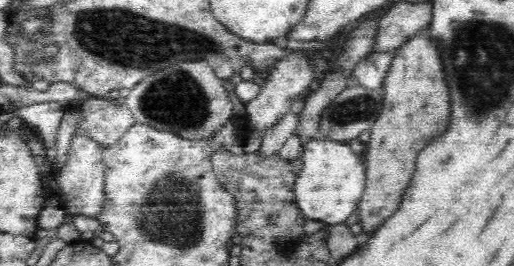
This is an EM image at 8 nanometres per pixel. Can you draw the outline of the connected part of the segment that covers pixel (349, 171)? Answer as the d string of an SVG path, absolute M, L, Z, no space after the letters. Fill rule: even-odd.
M314 139L303 143L300 154L301 169L295 180L297 204L304 216L321 221L325 226L344 223L351 214L356 213L358 203L365 189L365 163L356 155L347 142Z

